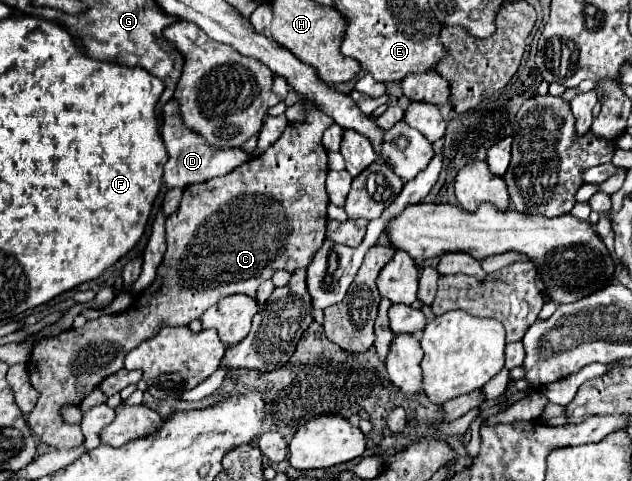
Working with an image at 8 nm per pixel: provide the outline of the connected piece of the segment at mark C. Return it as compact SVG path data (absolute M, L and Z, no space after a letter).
M308 104L308 120L304 124L288 124L284 134L260 156L242 164L234 172L212 178L202 184L190 184L184 188L178 212L166 218L166 242L168 250L158 268L158 276L150 288L140 292L132 306L120 314L100 316L88 320L78 330L66 330L56 338L44 338L34 346L28 360L30 382L40 392L34 410L28 414L28 424L52 448L74 448L84 442L80 426L66 424L60 416L60 408L66 404L78 406L106 376L116 374L124 368L126 354L146 338L158 334L164 326L188 326L200 318L206 308L232 294L256 296L256 288L272 278L276 270L294 272L296 268L308 268L314 252L326 238L326 176L328 176L328 154L322 146L322 132L332 120Z

